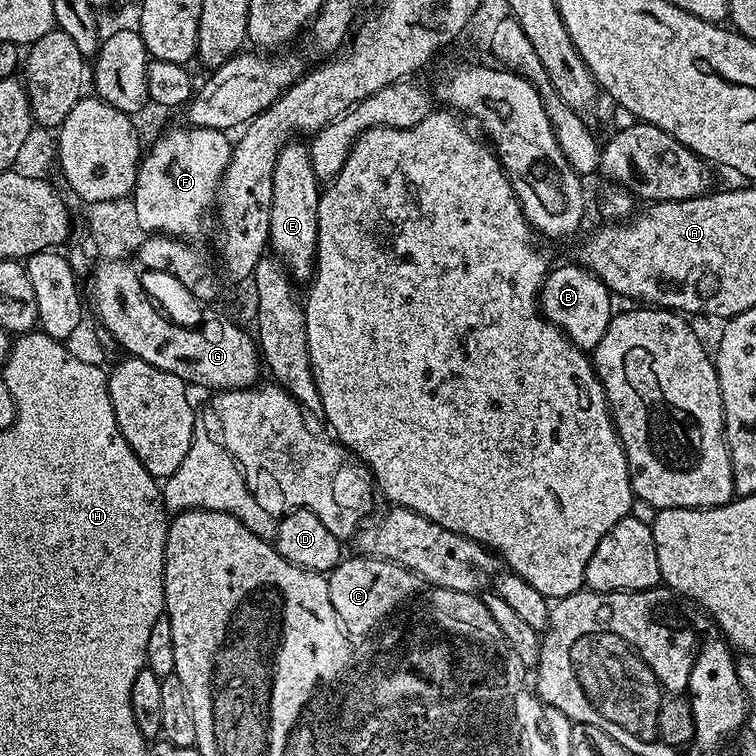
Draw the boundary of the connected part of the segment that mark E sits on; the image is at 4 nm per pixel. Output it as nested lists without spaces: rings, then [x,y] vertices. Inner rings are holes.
[[[304,142],[287,144],[274,162],[274,198],[270,202],[270,234],[268,243],[277,260],[284,265],[293,281],[311,281],[316,271],[318,242],[318,202],[321,181],[314,174],[309,145]]]

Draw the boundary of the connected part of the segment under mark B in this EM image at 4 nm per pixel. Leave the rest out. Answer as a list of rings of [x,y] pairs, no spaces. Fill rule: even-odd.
[[[579,263],[564,264],[561,268],[553,267],[544,278],[544,285],[540,287],[538,301],[544,319],[558,326],[585,350],[594,350],[598,342],[602,342],[602,334],[606,334],[606,326],[610,326],[614,315],[612,308],[613,293],[600,281],[600,277]]]

